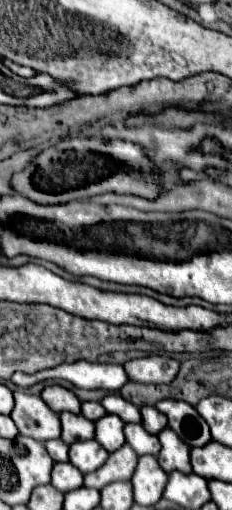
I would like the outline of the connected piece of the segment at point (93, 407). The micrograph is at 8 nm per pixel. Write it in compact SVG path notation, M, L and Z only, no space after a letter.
M83 402L83 404L81 404L81 414L83 414L85 418L89 418L91 422L95 422L95 420L99 420L101 416L105 416L107 412L105 412L105 408L103 408L99 402Z

